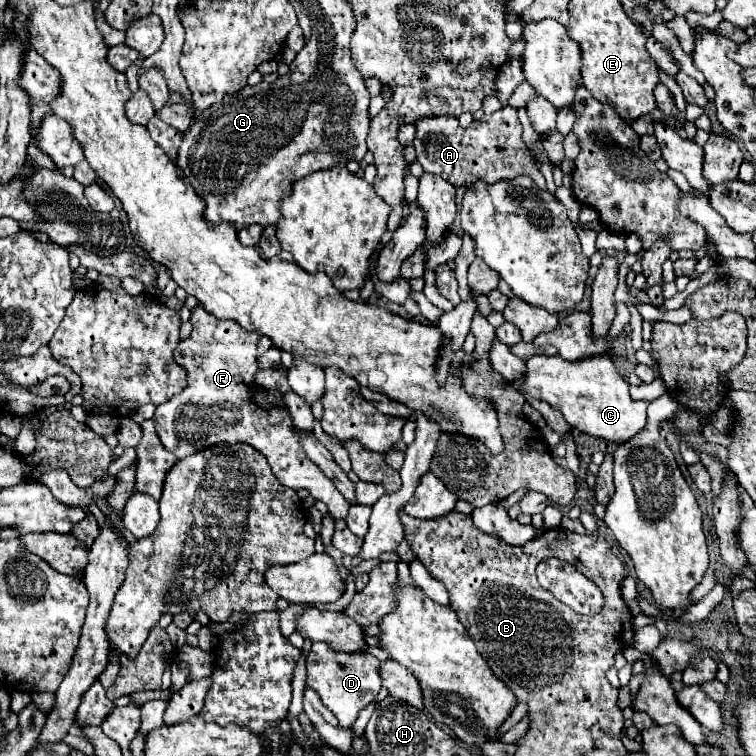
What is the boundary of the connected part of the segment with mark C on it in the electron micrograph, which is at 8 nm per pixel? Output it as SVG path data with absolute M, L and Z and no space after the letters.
M600 354L580 362L568 362L560 356L532 356L526 360L526 366L524 378L512 386L524 396L546 400L552 408L562 412L572 428L616 444L630 440L646 428L648 402L630 398L628 382L616 372L610 356Z

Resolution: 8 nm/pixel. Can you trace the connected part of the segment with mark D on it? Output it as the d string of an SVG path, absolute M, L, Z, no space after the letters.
M316 642L310 648L306 664L308 664L306 684L312 686L320 694L324 706L328 706L328 710L332 710L336 714L338 722L344 728L354 724L354 720L358 718L358 712L364 706L368 706L382 688L380 660L368 652L344 654L344 652L332 650L330 644L326 644L326 642Z

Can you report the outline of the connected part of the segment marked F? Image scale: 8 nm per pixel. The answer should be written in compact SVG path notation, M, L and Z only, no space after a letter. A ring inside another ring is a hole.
M202 306L192 310L190 322L194 326L190 338L182 340L174 352L178 364L188 370L188 386L168 402L160 404L152 418L164 448L178 458L186 458L216 444L250 444L266 456L274 476L286 488L306 488L314 500L328 506L334 518L344 518L350 504L336 490L332 480L304 454L304 448L292 430L288 410L272 406L268 392L254 380L258 372L256 342L260 334L248 334L238 322L220 320ZM188 360L198 360L198 364Z

